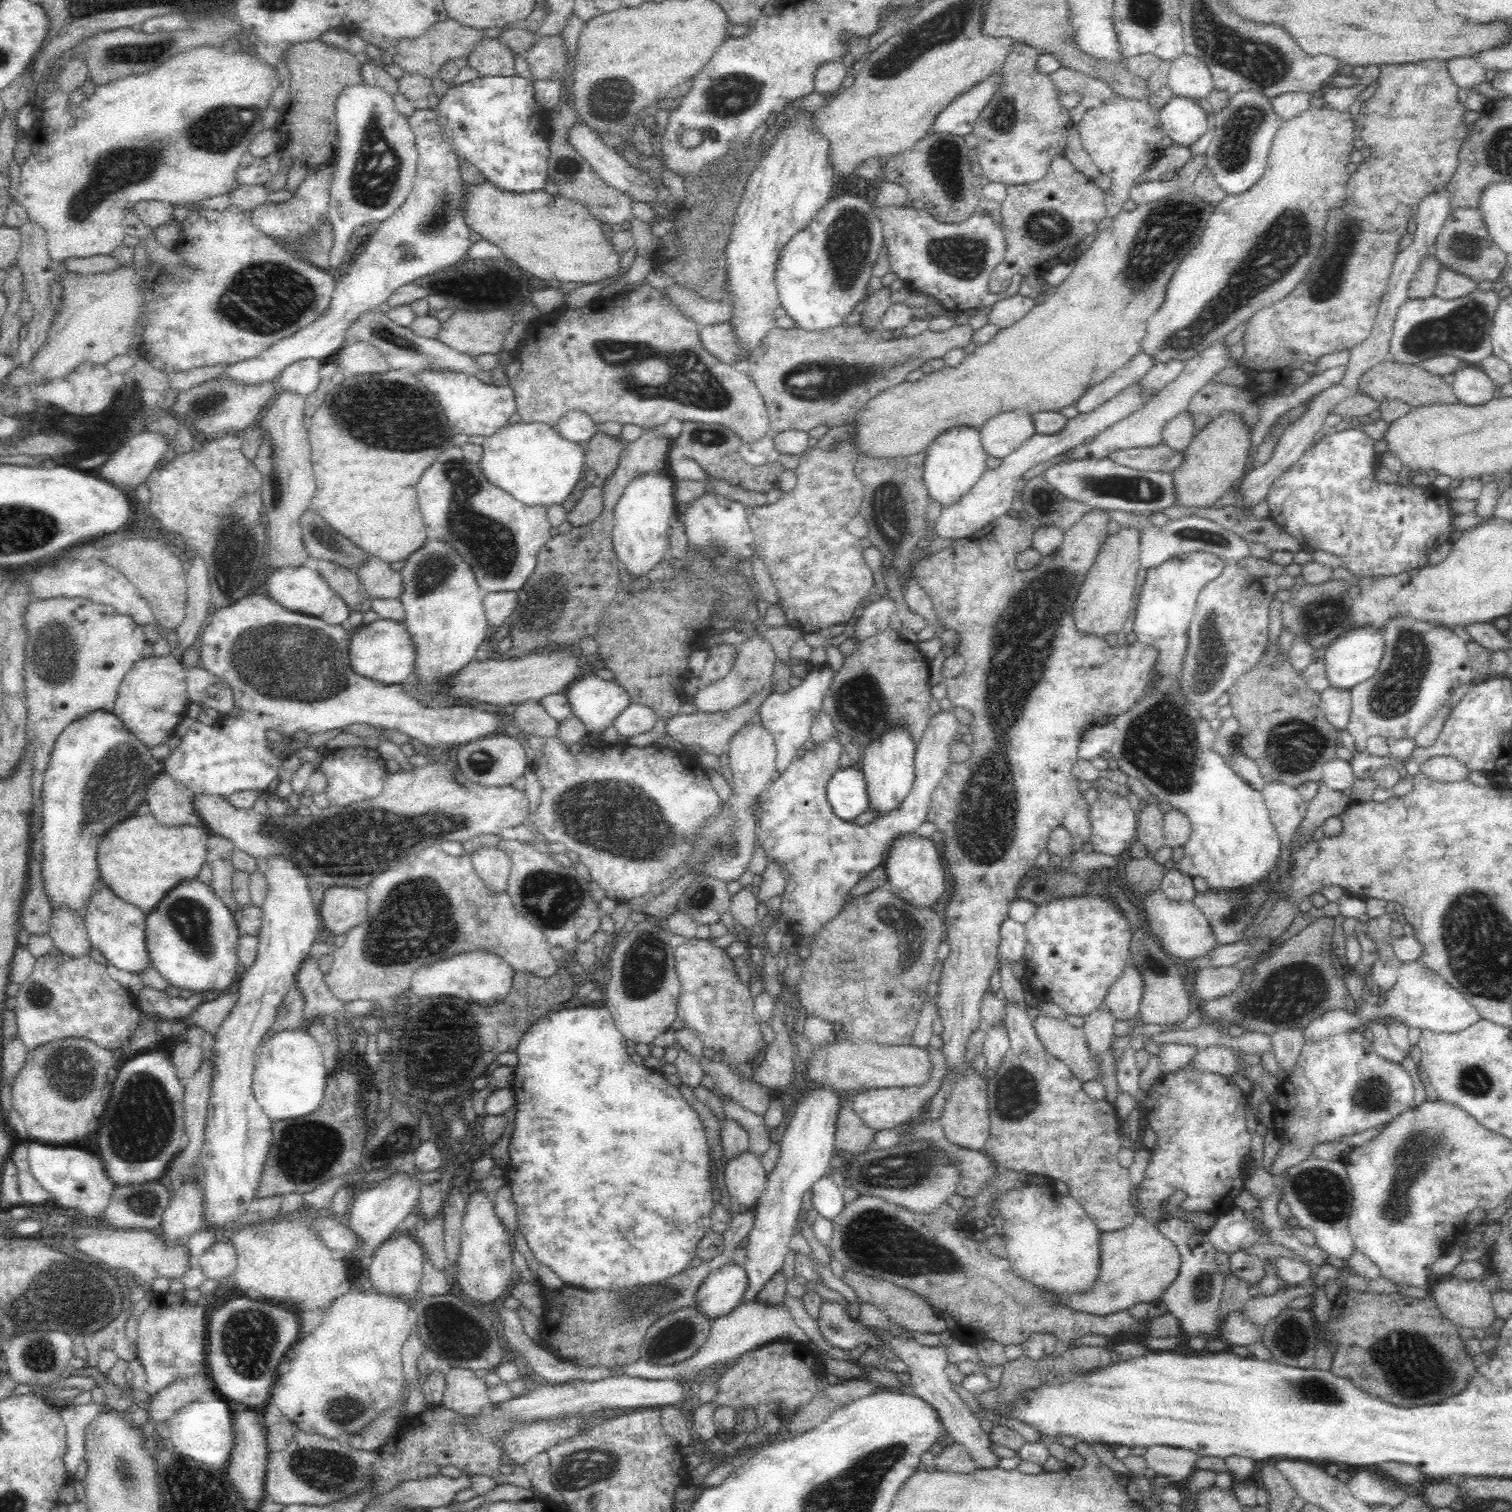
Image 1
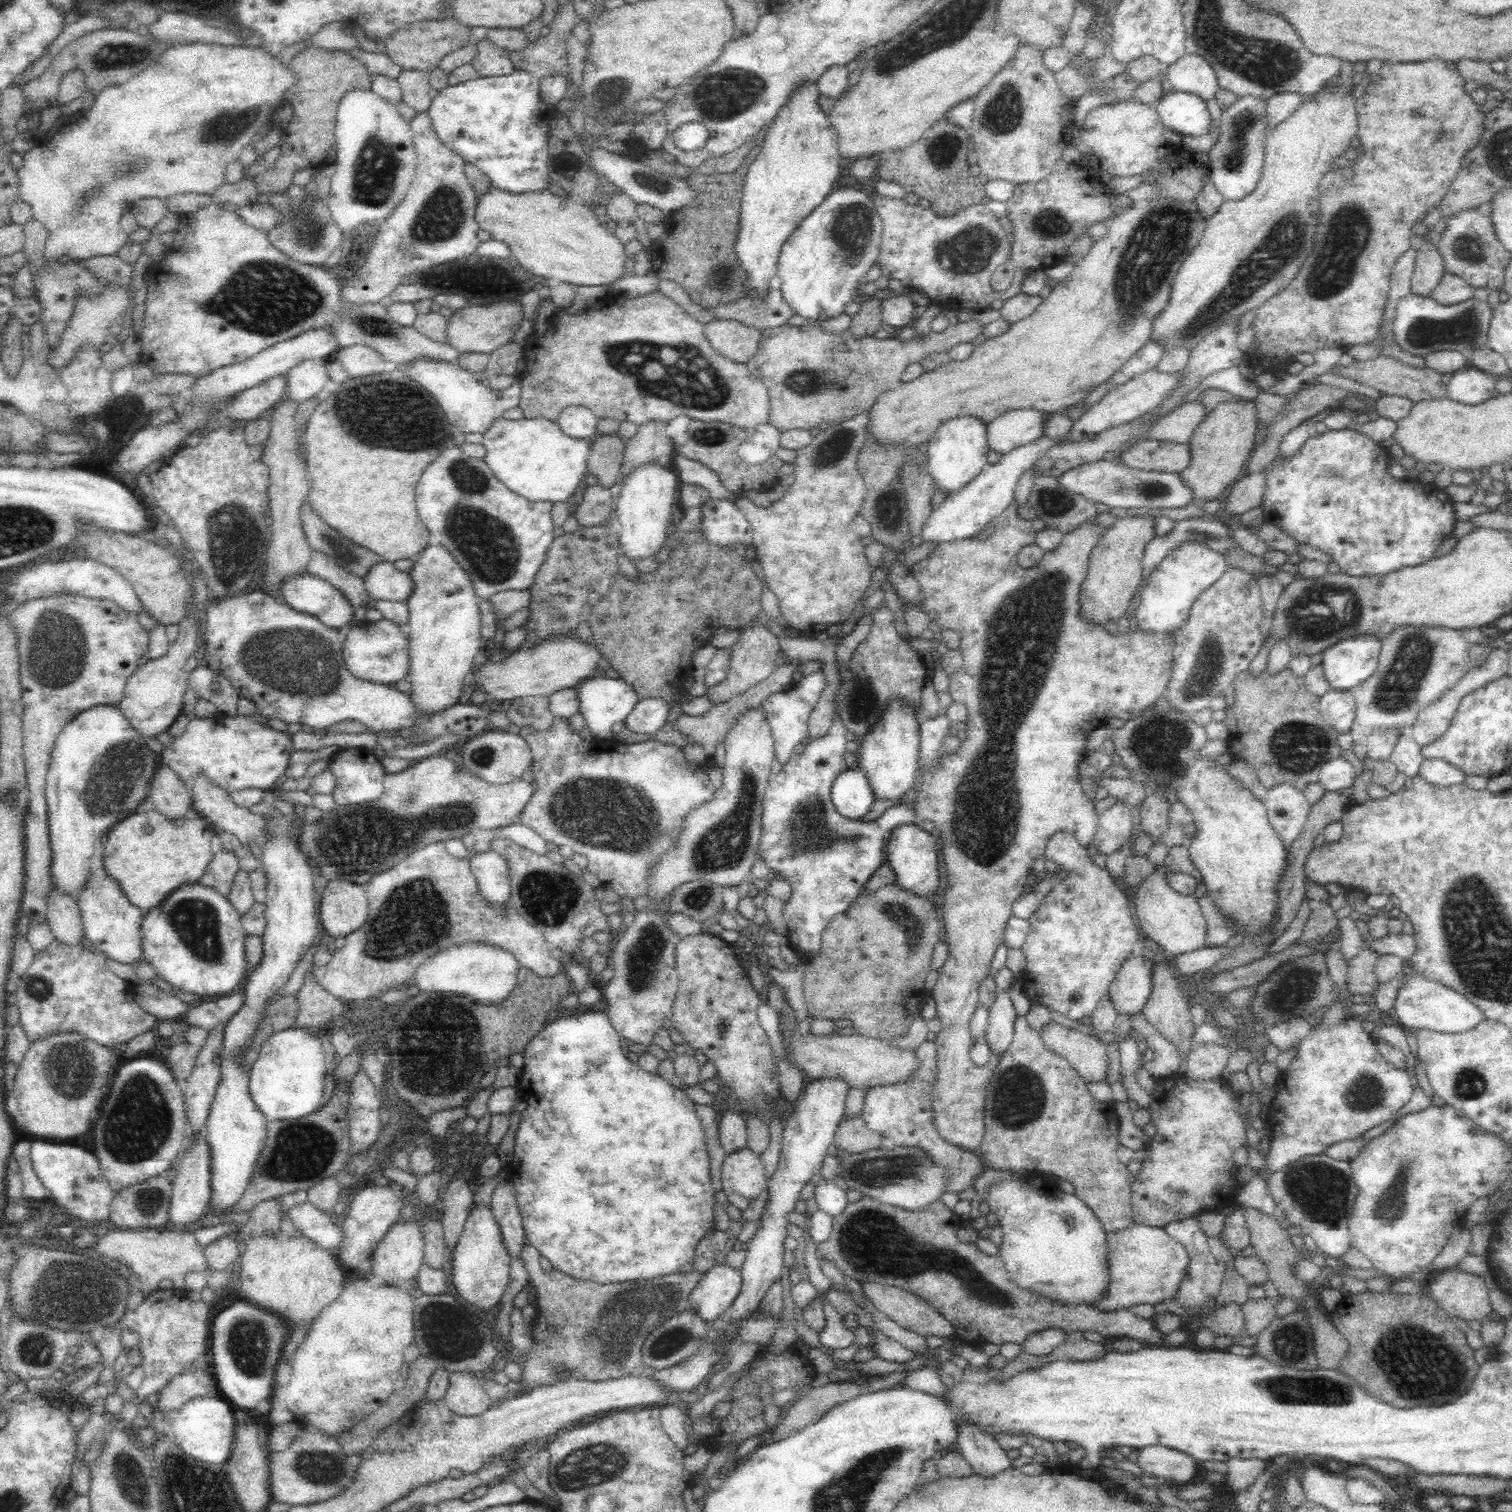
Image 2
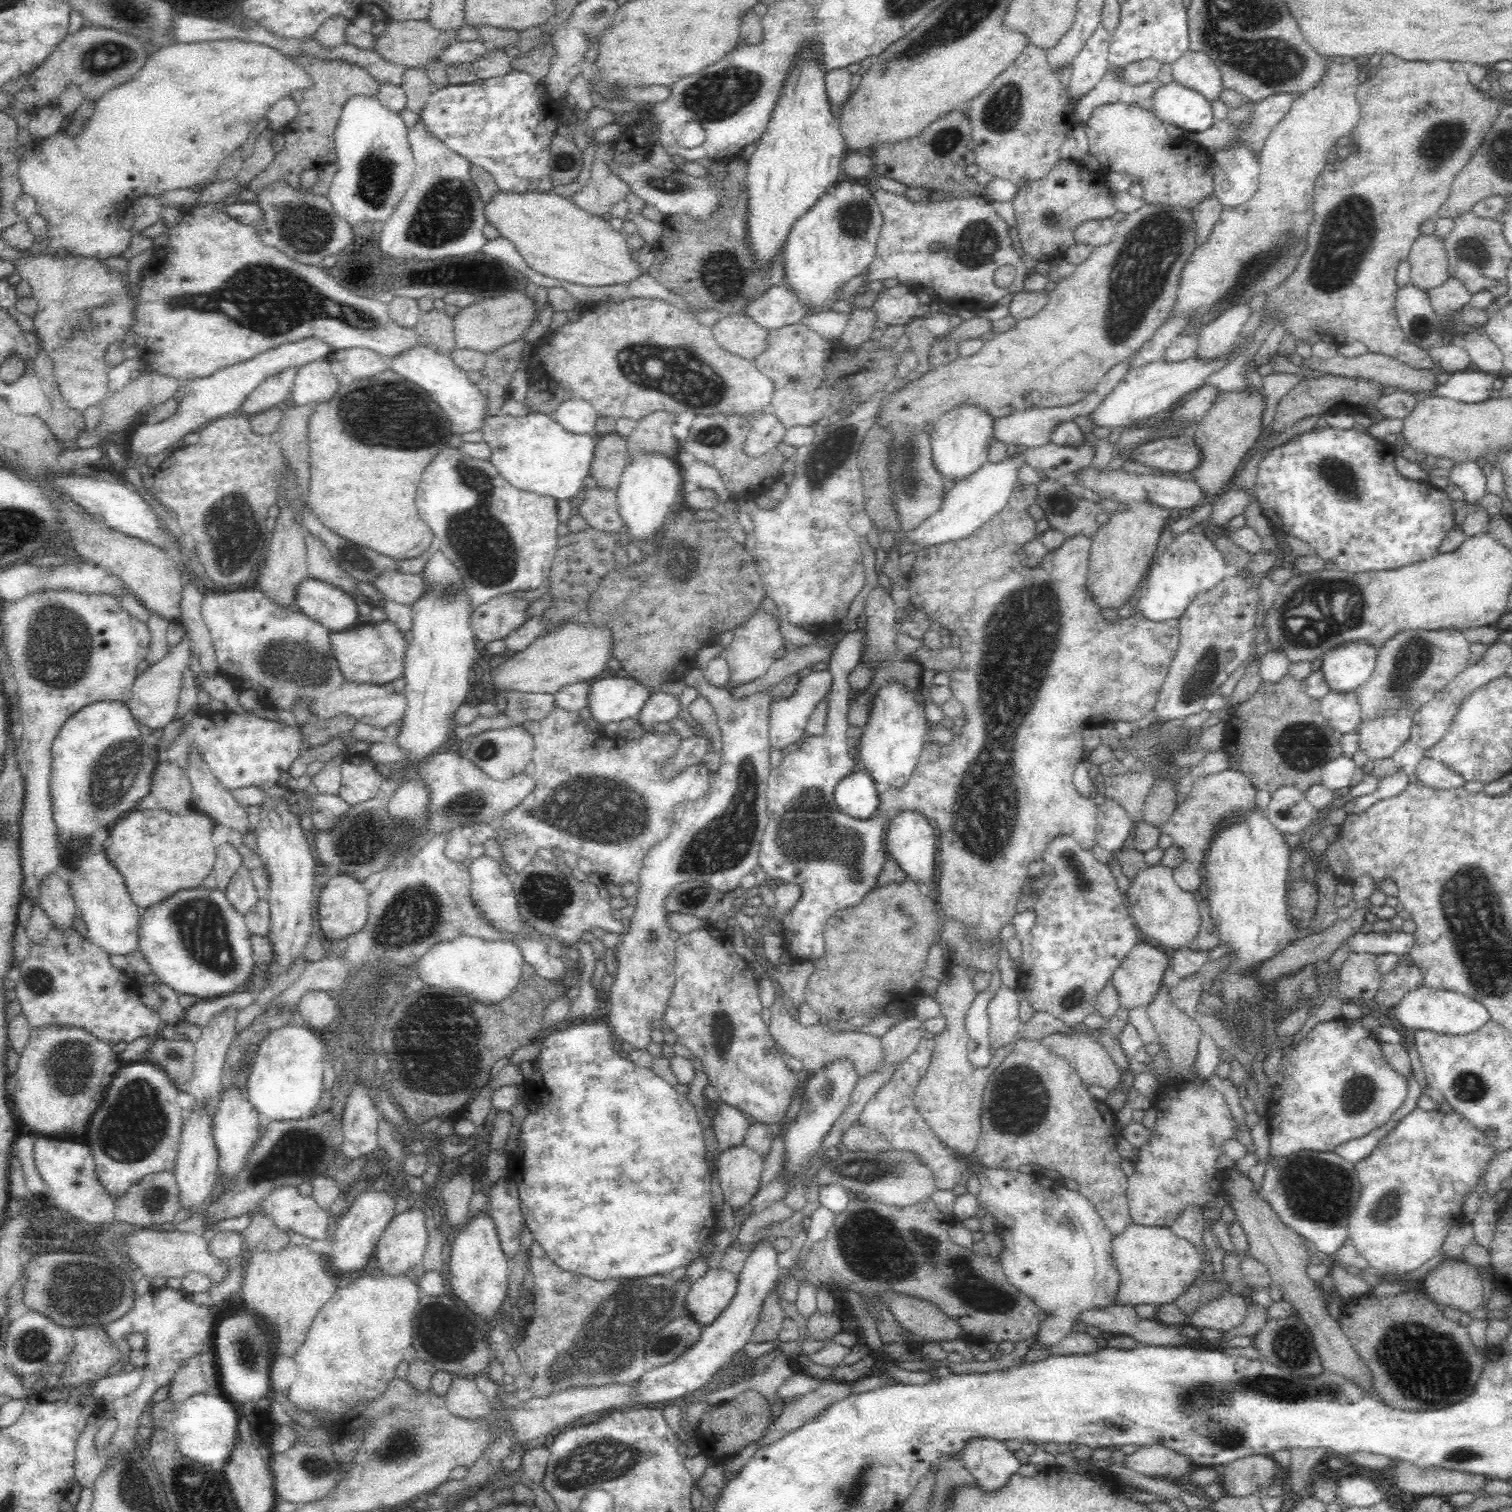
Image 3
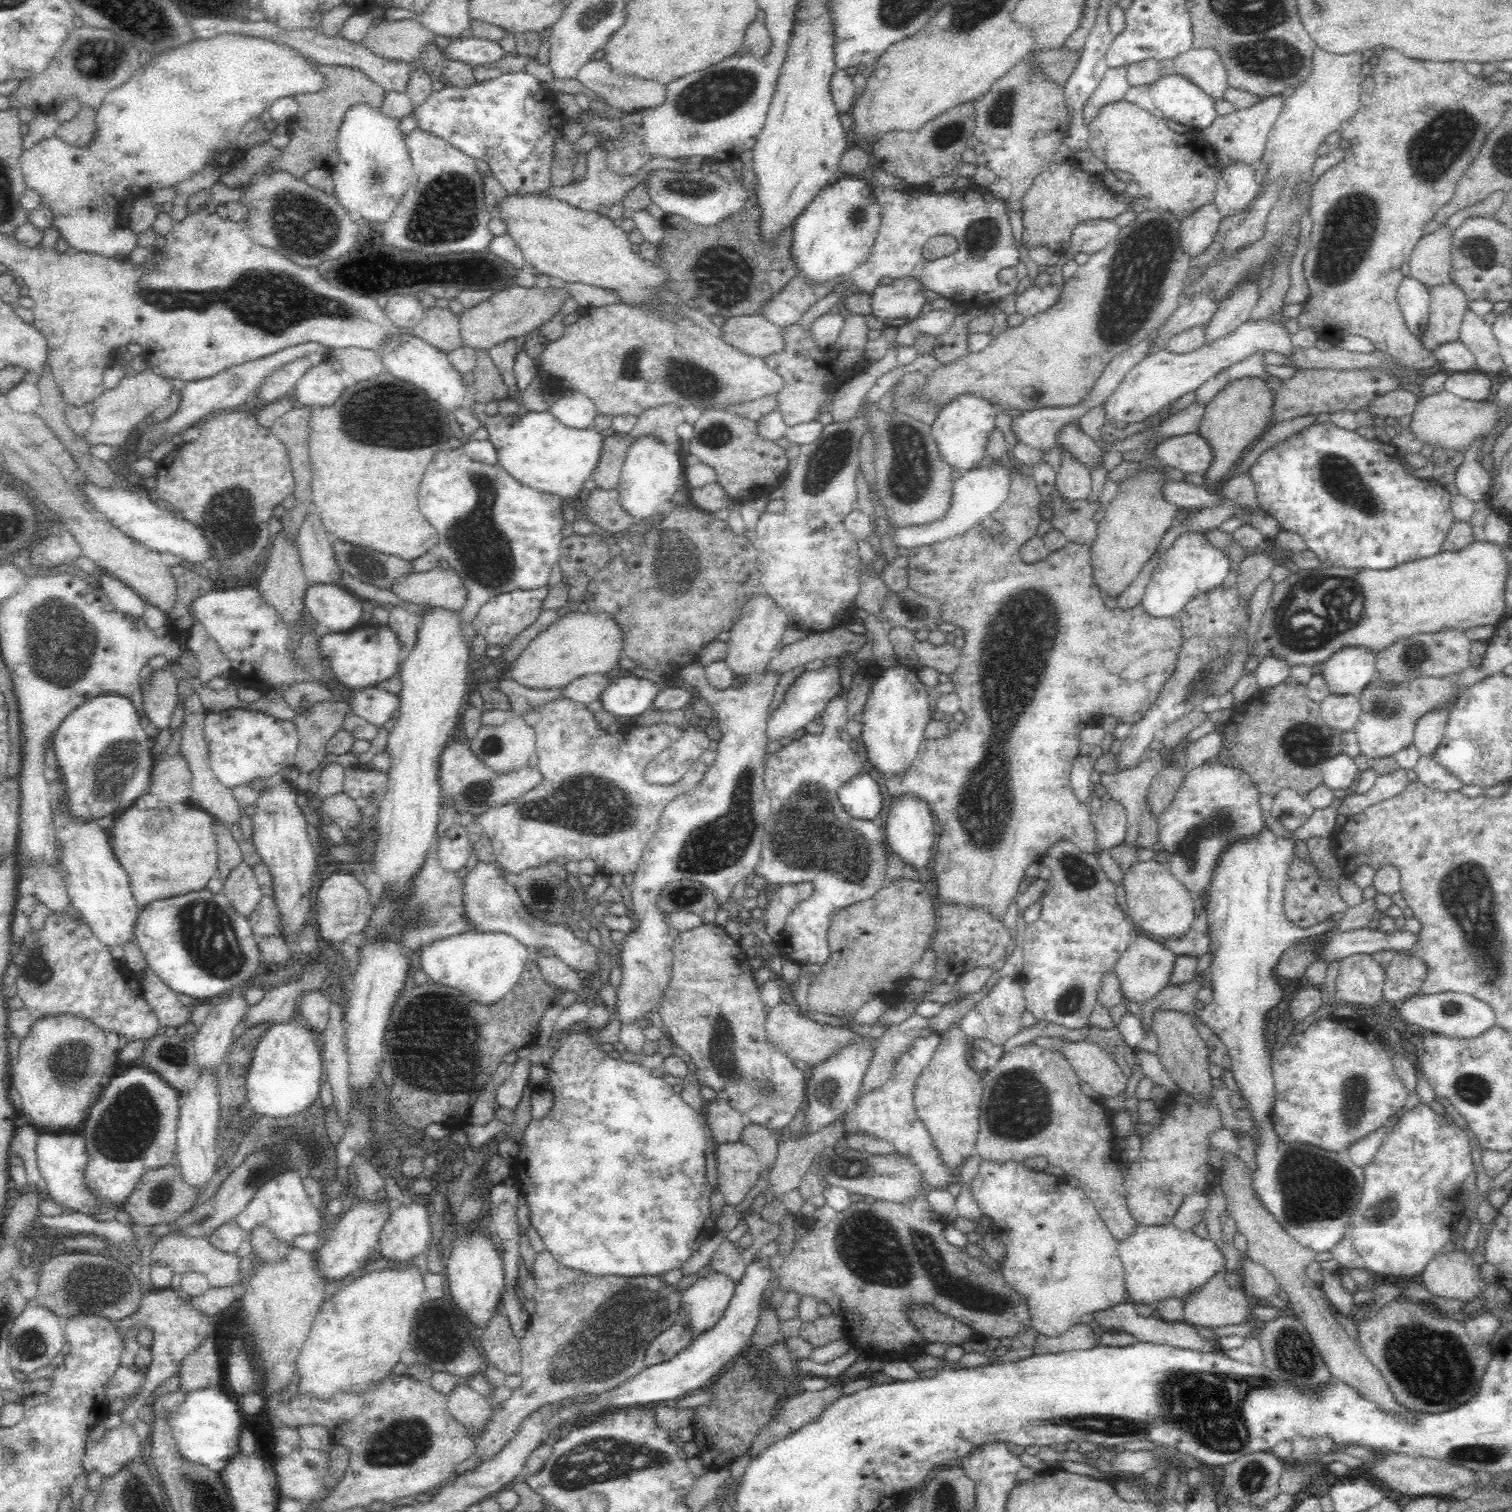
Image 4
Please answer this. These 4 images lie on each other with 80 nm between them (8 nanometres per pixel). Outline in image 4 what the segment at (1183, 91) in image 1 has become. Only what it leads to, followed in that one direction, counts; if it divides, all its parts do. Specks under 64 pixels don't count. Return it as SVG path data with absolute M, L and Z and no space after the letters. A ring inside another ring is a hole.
M1192 47L1177 54L1172 61L1176 73L1186 76L1214 101L1223 100L1231 88L1228 71L1214 48Z

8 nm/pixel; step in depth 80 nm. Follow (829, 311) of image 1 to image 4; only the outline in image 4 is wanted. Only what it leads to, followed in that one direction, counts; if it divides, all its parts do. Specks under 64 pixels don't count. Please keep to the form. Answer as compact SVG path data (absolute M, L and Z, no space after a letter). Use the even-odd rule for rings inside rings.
M848 175L845 178L832 180L806 205L797 216L794 224L794 243L790 248L800 274L818 282L828 282L832 278L848 278L850 271L858 266L869 253L881 225L881 206L877 202L873 189L863 176Z

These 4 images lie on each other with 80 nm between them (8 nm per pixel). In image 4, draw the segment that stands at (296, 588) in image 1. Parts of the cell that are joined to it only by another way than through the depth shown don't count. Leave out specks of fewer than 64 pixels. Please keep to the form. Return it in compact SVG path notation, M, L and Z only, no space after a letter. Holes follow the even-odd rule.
M333 583L308 586L304 598L310 614L330 633L346 633L366 619L363 598L343 586Z

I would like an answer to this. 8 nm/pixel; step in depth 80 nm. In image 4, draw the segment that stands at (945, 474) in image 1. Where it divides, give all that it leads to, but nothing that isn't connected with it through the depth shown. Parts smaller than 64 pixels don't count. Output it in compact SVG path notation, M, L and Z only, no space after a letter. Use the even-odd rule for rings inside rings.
M968 391L952 397L942 406L938 418L931 425L931 432L938 442L941 454L947 462L961 472L974 469L985 456L988 438L995 428L996 415L1000 413L999 405L986 399L976 391Z

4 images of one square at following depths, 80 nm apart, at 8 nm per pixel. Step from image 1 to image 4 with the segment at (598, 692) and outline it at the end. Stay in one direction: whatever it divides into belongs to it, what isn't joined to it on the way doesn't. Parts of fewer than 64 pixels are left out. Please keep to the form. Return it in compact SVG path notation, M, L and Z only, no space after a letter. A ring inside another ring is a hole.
M628 676L618 678L614 684L608 684L598 700L602 703L602 708L615 717L629 717L632 720L651 709L658 694L658 686L650 679Z

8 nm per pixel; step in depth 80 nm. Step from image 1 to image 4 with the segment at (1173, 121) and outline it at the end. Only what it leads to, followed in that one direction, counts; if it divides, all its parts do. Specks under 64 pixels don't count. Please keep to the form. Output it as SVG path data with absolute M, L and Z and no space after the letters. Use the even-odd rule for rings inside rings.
M1174 70L1150 85L1150 97L1161 116L1185 126L1206 128L1217 117L1215 101Z

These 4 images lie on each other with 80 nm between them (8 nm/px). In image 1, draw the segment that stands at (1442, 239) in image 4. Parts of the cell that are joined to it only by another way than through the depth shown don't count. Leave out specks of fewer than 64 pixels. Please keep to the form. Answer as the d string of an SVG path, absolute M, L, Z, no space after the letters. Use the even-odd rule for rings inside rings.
M1425 254L1412 277L1408 298L1428 298L1435 292L1443 264L1434 254Z

